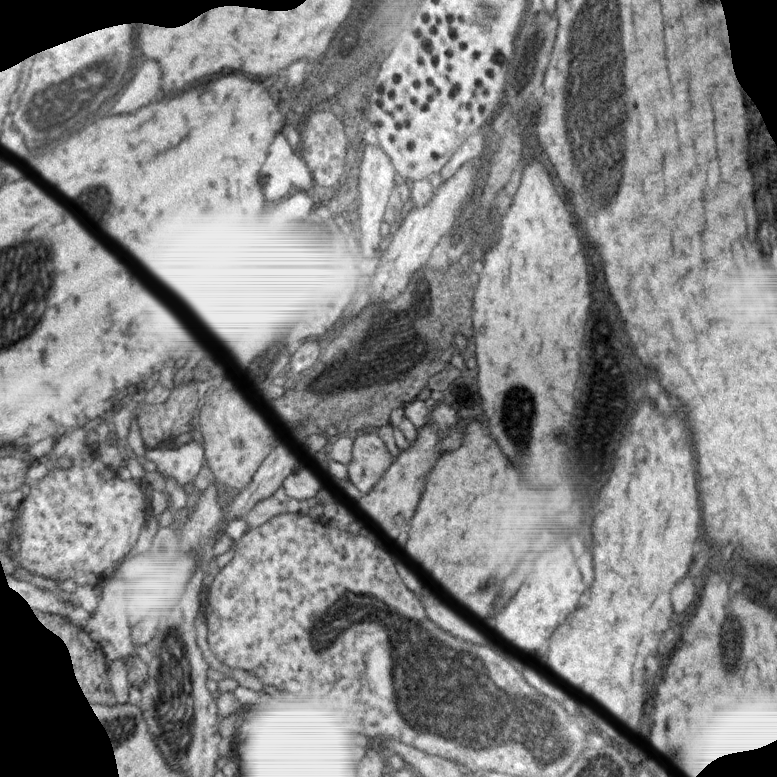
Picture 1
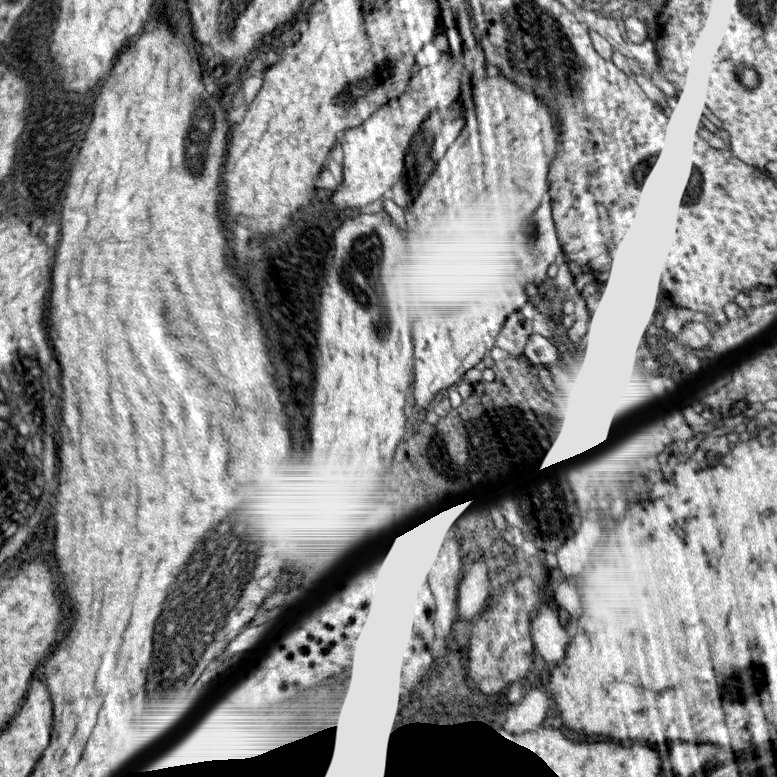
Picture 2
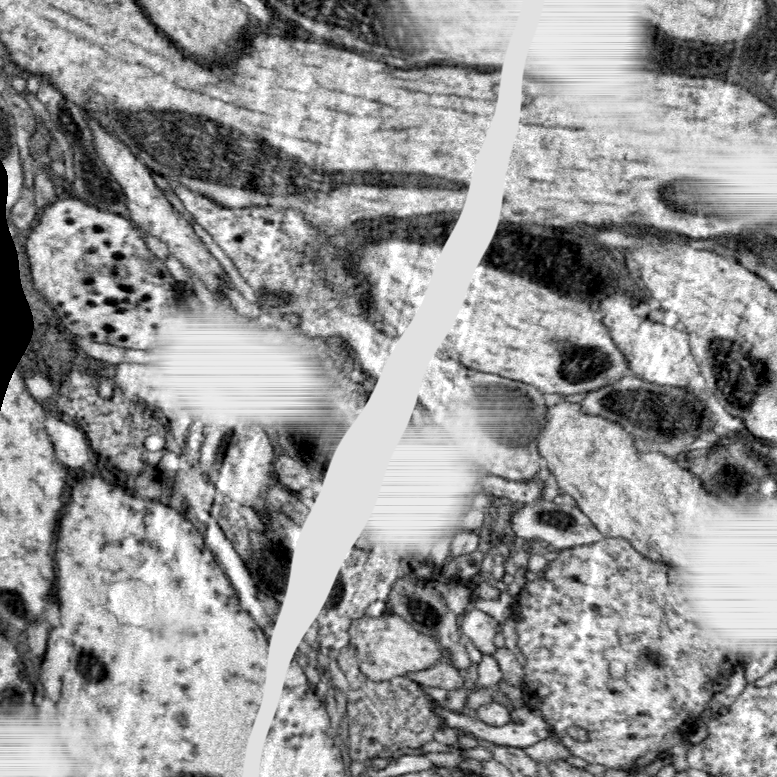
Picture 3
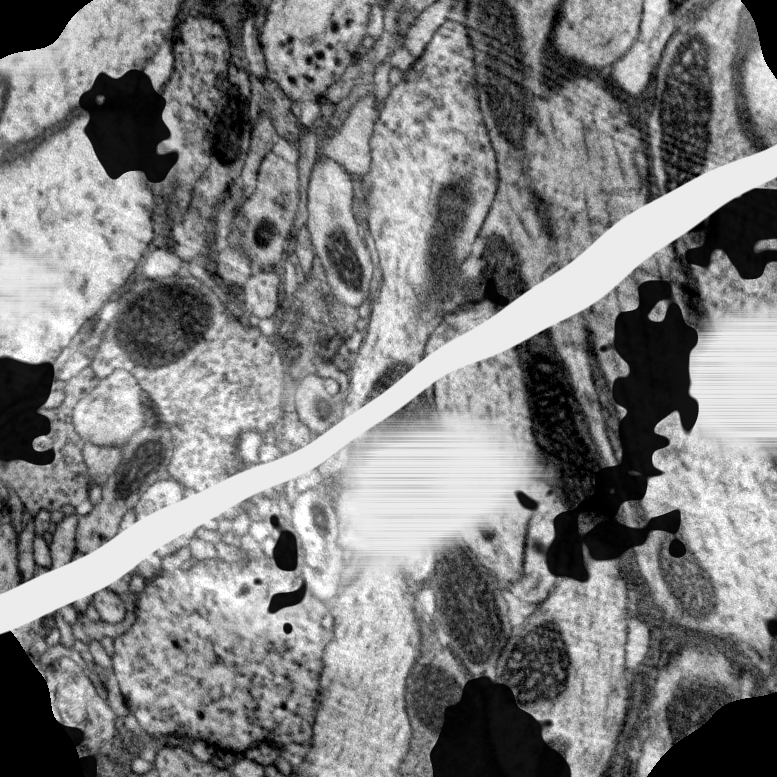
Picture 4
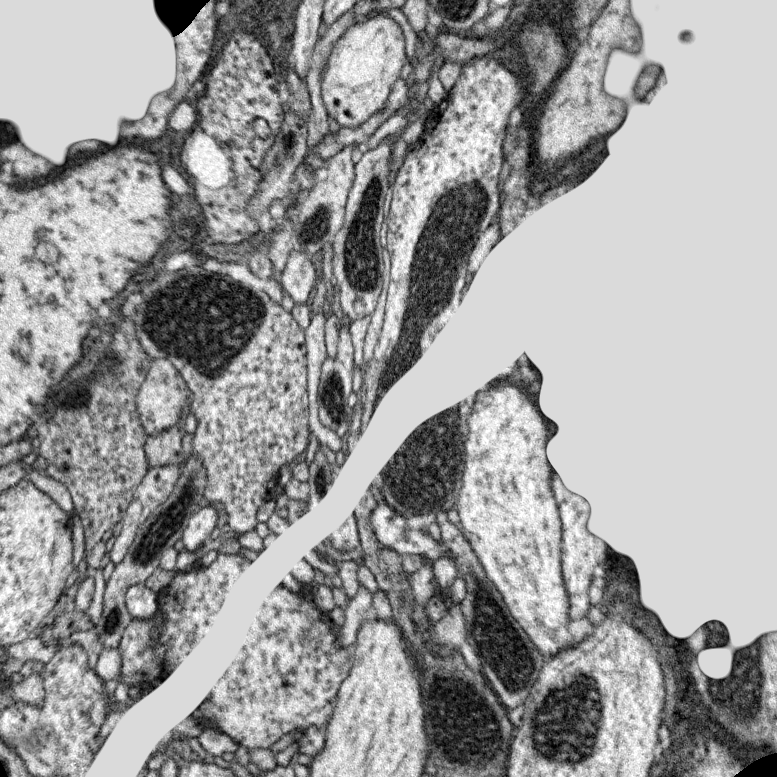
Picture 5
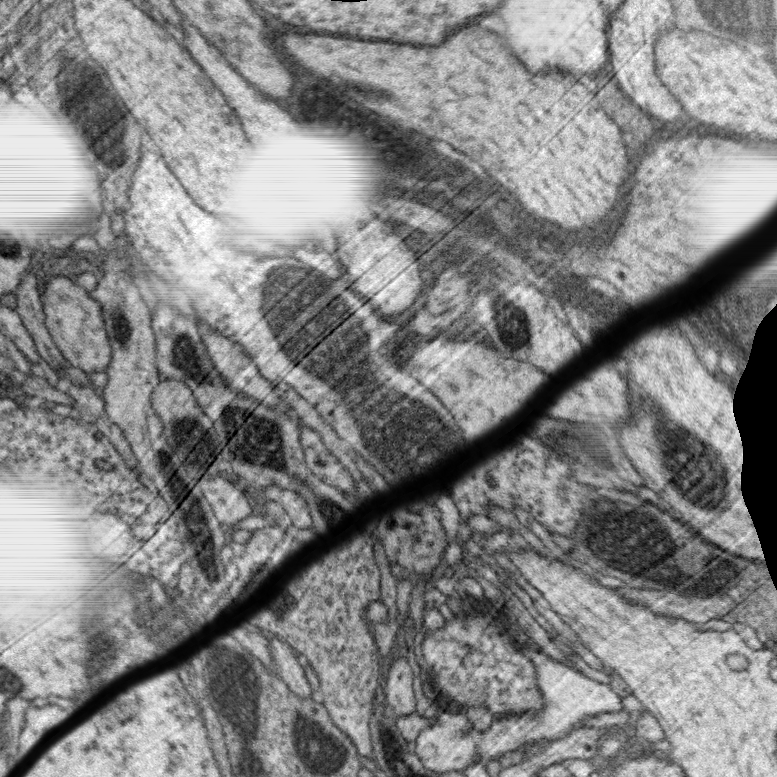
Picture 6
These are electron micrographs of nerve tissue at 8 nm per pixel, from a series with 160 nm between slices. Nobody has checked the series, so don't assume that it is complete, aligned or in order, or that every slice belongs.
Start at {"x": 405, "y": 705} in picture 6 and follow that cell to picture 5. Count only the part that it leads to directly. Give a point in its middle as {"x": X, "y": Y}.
{"x": 198, "y": 530}

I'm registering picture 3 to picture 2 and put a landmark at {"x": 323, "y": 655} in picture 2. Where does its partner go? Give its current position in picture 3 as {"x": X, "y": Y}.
{"x": 73, "y": 302}

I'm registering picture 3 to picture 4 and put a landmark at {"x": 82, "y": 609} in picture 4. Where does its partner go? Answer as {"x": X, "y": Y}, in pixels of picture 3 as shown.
{"x": 510, "y": 758}

